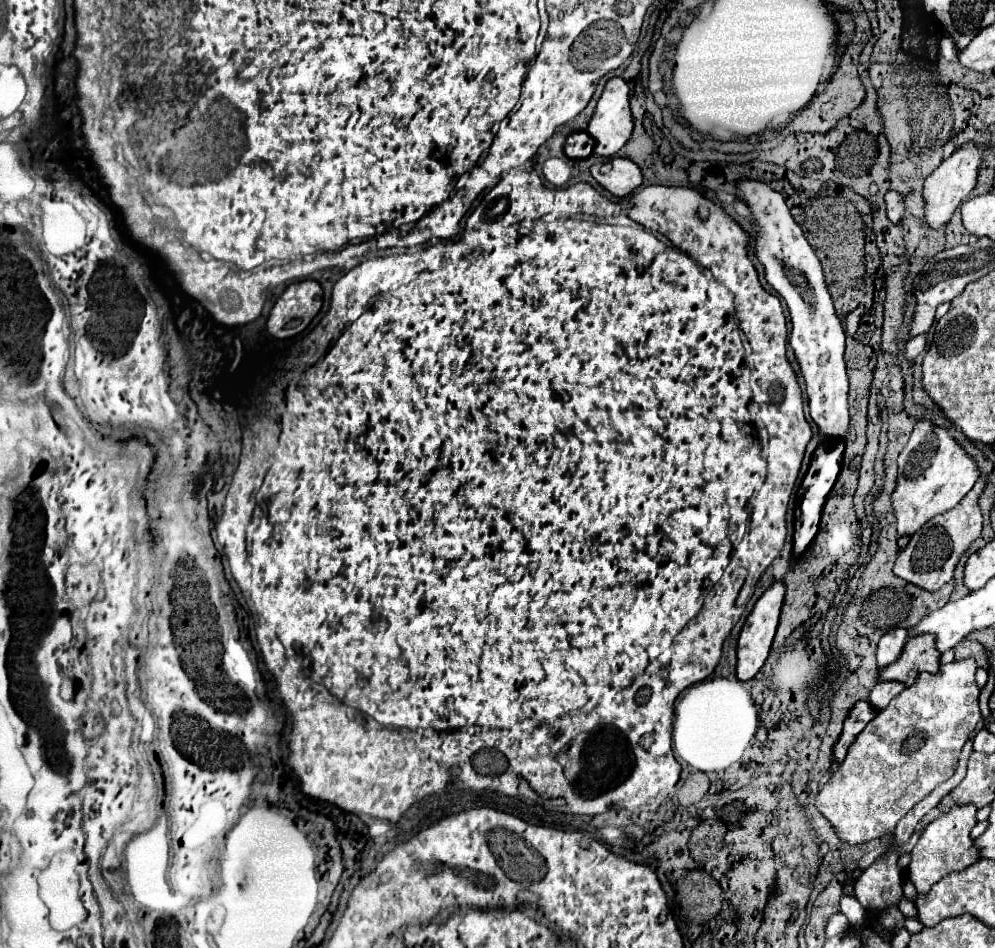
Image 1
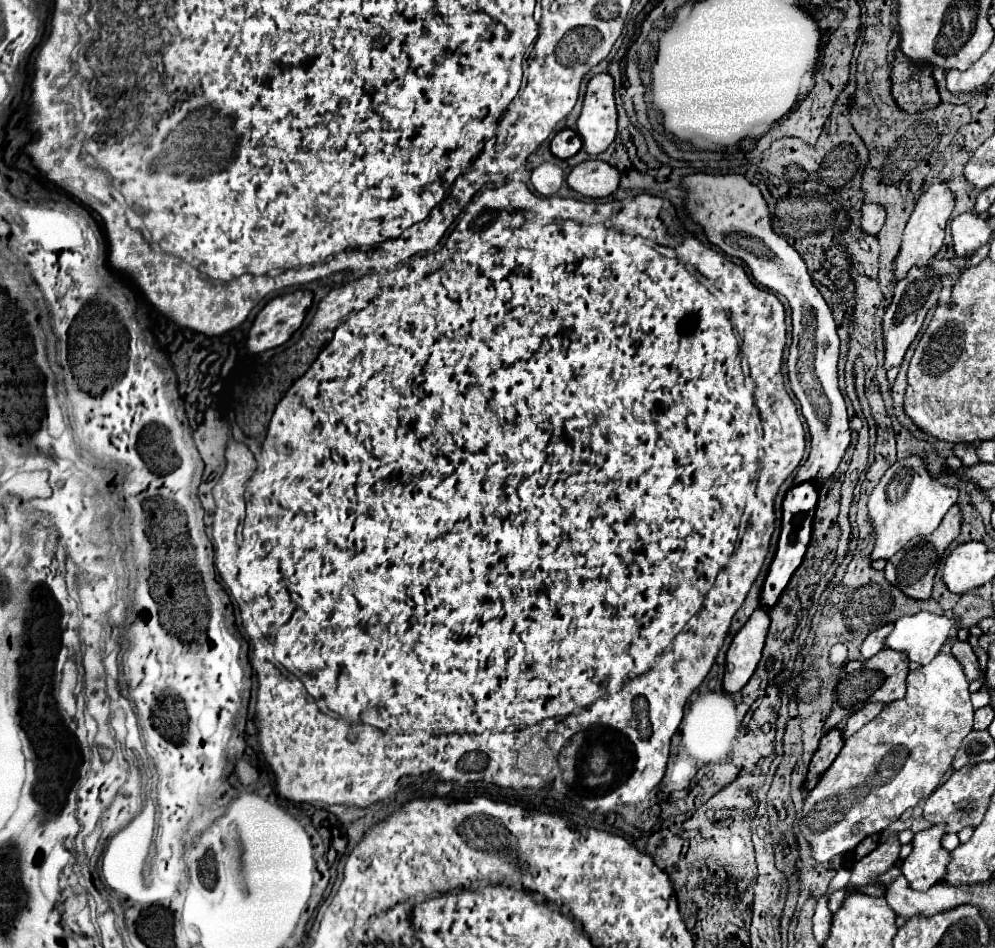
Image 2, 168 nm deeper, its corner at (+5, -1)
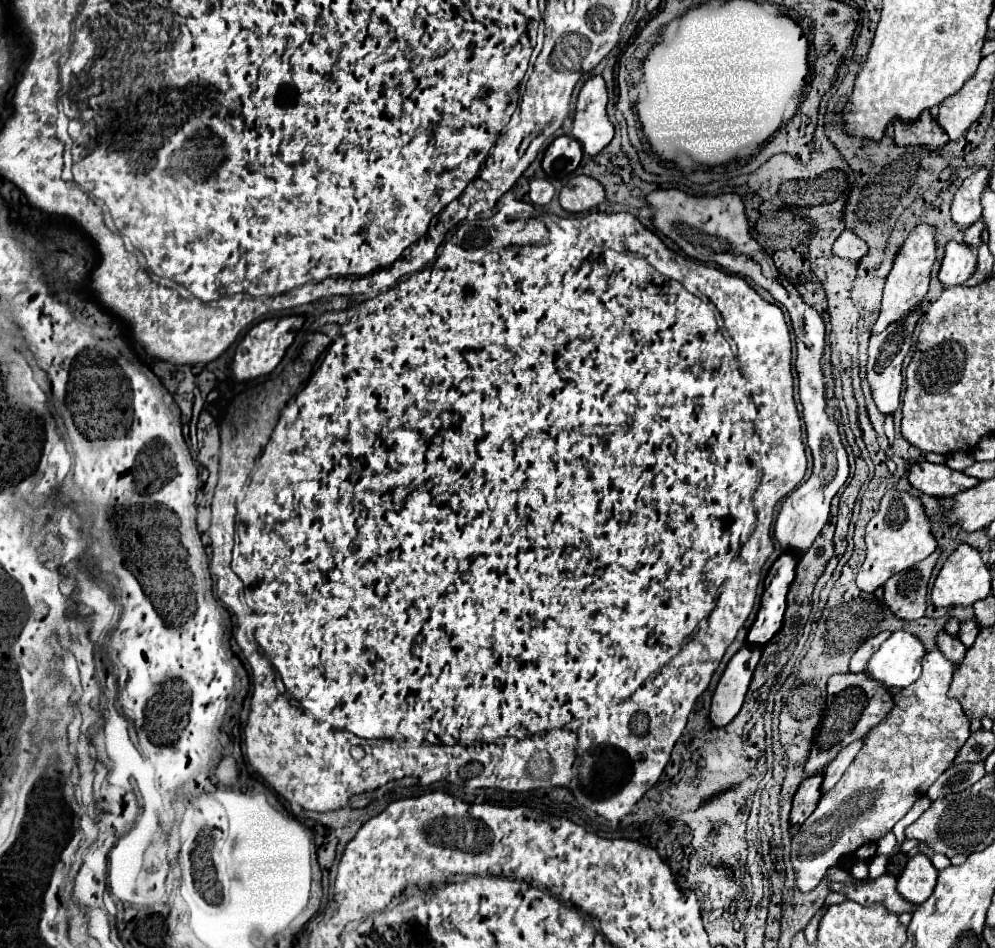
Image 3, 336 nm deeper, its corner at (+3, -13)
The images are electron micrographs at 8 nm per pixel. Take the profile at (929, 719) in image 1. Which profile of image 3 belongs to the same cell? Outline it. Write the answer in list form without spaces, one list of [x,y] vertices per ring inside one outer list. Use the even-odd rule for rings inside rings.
[[[928,651],[918,681],[894,695],[894,709],[864,737],[864,747],[844,777],[822,795],[816,811],[792,837],[796,887],[812,891],[840,857],[868,841],[878,841],[898,823],[928,787],[952,765],[960,745],[970,737],[970,719],[962,705],[948,697],[954,665],[938,651]]]

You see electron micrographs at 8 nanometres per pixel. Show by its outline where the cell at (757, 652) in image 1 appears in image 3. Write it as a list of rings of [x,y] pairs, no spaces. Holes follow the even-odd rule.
[[[744,645],[730,659],[730,663],[714,691],[714,697],[712,697],[710,721],[716,727],[730,723],[738,715],[760,657],[762,657],[762,647]]]

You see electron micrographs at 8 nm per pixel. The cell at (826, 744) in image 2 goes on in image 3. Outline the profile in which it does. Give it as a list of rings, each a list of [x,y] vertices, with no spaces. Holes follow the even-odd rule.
[[[820,773],[818,777],[806,777],[802,785],[798,787],[794,801],[792,801],[792,813],[790,813],[790,823],[792,825],[802,825],[810,813],[816,809],[822,793],[820,793],[820,781],[824,781],[824,775]]]

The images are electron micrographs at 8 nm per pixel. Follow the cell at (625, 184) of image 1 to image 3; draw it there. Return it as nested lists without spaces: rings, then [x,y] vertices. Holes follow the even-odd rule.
[[[588,175],[572,177],[560,191],[560,205],[570,213],[590,211],[606,199],[604,187]]]

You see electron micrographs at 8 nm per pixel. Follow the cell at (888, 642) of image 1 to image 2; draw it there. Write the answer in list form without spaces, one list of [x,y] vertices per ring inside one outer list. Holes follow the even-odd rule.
[[[892,623],[882,625],[882,627],[878,627],[876,631],[868,633],[868,637],[864,639],[864,643],[860,645],[860,655],[862,655],[862,659],[870,659],[870,657],[874,657],[874,655],[884,647],[884,639],[888,637],[890,629],[892,629]]]

